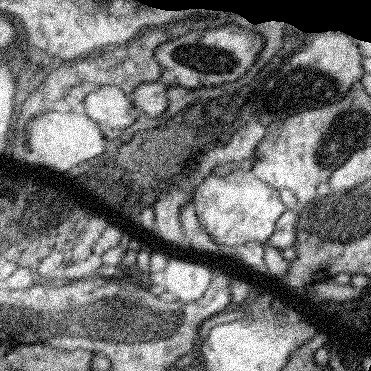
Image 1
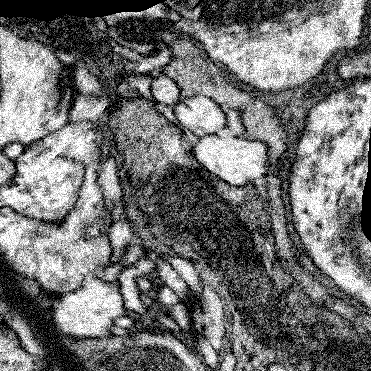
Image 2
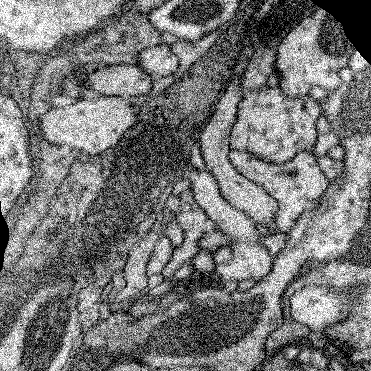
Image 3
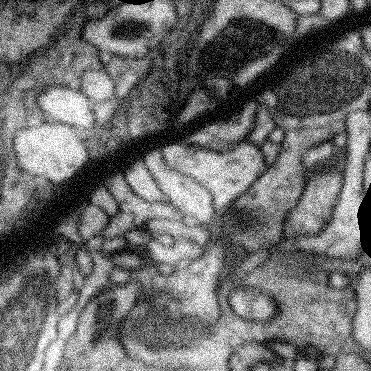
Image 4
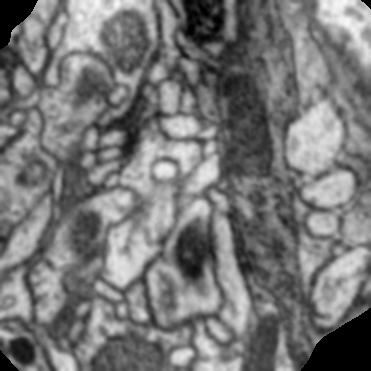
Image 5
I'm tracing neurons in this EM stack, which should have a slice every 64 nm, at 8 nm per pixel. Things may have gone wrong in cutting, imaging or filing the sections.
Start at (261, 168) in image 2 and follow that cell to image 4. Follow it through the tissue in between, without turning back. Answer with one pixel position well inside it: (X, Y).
(56, 153)

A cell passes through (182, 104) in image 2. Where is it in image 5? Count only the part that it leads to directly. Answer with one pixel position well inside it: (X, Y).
(330, 191)

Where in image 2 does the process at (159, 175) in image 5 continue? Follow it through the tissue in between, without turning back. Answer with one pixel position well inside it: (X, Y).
(84, 311)

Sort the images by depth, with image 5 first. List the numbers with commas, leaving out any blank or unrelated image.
5, 4, 3, 1, 2

